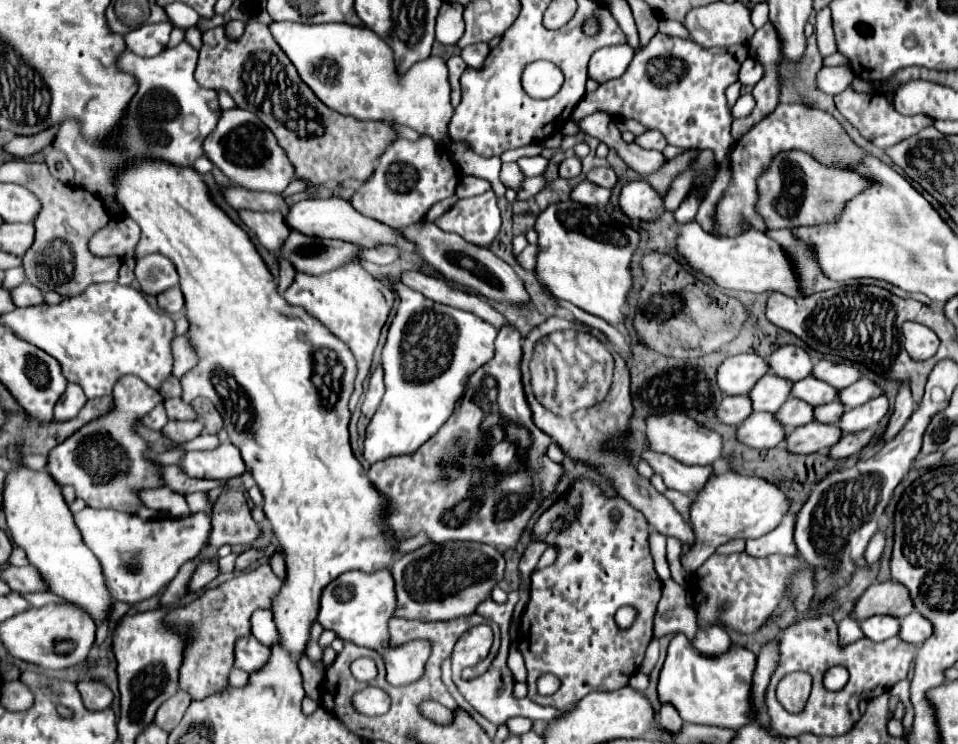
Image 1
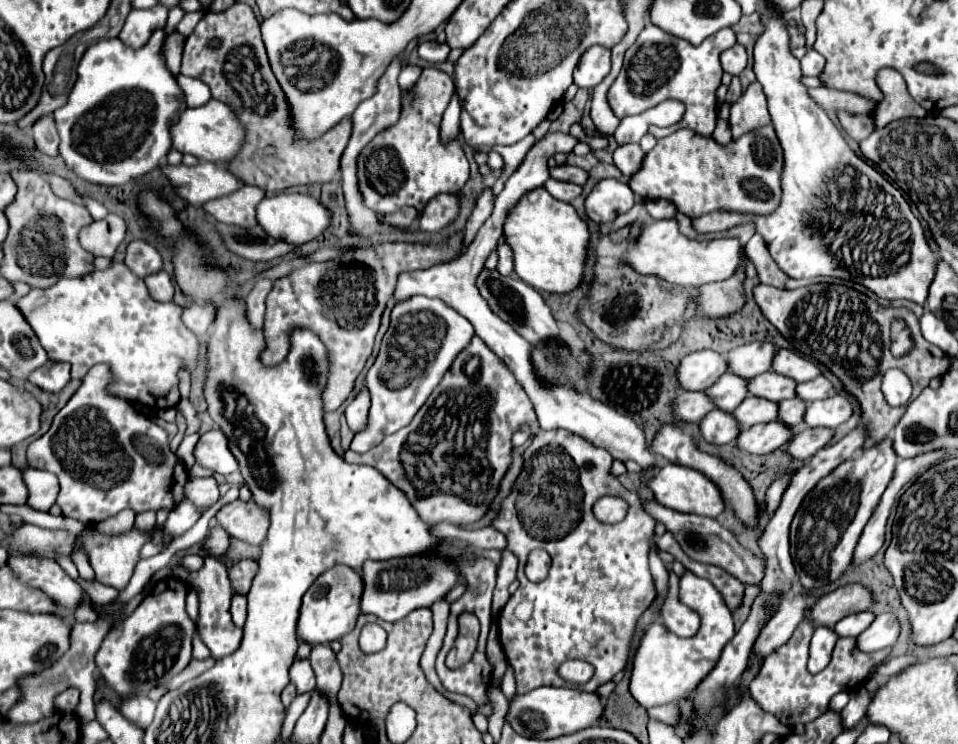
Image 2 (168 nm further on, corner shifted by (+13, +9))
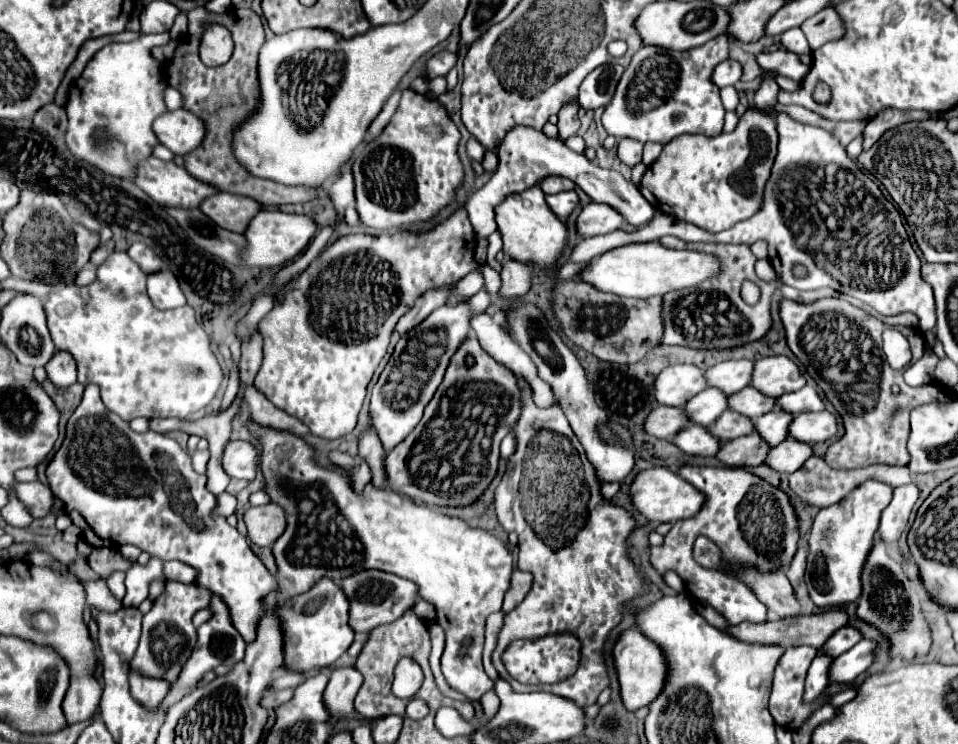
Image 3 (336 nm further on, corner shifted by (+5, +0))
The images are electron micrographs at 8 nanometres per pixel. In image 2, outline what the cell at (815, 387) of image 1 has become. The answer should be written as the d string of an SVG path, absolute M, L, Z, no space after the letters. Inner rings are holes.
M770 371L748 379L748 393L770 401L782 401L794 397L794 387L796 383L792 379L786 379L784 375L774 375Z

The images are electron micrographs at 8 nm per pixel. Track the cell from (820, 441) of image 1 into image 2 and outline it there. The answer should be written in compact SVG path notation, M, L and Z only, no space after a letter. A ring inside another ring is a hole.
M778 421L752 425L748 429L742 429L734 441L734 445L750 455L766 455L776 451L778 447L786 445L790 441L790 429L782 427Z

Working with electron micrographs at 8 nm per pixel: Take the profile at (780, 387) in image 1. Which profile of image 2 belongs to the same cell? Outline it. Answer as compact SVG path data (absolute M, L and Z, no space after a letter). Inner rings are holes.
M724 373L704 393L714 401L716 409L730 413L746 397L746 379L738 379L738 377L730 375L730 373Z

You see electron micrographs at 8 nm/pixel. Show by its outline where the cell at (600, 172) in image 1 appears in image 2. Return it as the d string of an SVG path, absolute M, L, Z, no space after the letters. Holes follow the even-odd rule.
M560 165L560 167L552 167L550 169L550 175L558 181L570 181L570 183L576 183L576 185L584 185L586 179L588 179L588 173L580 167L574 167L574 165Z

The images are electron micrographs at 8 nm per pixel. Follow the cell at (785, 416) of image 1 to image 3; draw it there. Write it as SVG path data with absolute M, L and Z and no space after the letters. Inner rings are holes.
M726 410L714 426L710 426L710 432L714 436L718 436L722 442L746 436L754 432L754 422L748 416L738 416L738 412L730 412Z

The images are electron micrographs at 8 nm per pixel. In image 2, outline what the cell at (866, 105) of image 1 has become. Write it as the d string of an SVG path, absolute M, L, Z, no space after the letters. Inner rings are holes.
M840 115L838 119L840 119L842 129L854 141L862 141L862 139L866 139L874 131L874 123L872 123L870 115Z

